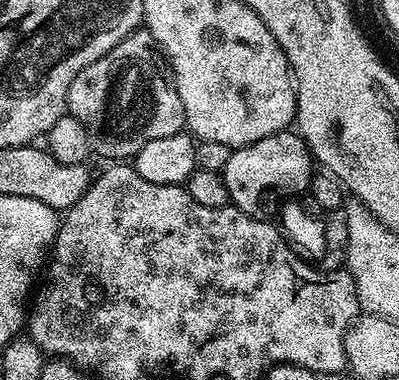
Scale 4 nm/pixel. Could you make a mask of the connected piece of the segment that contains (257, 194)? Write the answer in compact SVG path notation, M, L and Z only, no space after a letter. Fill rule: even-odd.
M285 131L258 139L253 145L233 149L223 175L229 202L252 217L264 217L264 205L279 206L285 199L309 192L314 176L314 158L299 132Z

